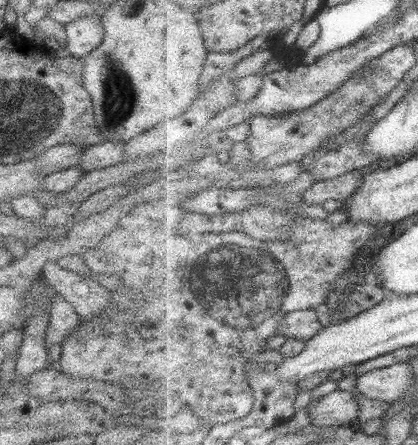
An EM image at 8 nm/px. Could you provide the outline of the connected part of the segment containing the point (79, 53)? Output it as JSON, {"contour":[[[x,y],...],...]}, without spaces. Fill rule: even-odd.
{"contour":[[[81,17],[65,24],[67,48],[72,56],[81,58],[99,47],[104,38],[101,17]]]}

